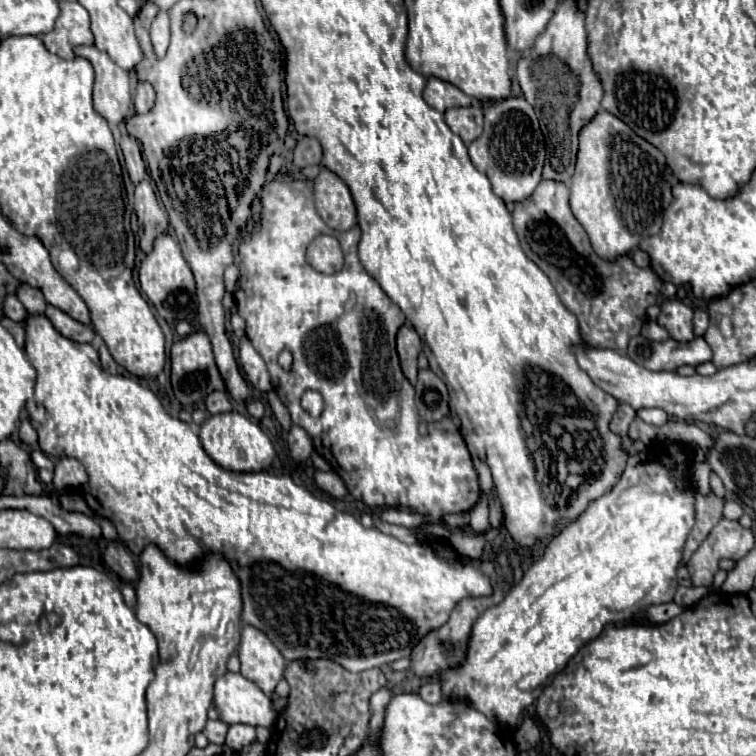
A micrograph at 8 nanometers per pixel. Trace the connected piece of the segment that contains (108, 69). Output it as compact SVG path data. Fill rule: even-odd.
M92 44L76 46L74 54L86 58L94 66L94 110L110 124L120 124L126 118L132 102L128 72Z

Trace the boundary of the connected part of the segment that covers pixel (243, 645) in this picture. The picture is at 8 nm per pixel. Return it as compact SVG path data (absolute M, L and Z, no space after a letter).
M244 624L238 656L242 664L240 674L258 684L266 694L272 696L286 668L286 660L274 646L274 642L262 630Z

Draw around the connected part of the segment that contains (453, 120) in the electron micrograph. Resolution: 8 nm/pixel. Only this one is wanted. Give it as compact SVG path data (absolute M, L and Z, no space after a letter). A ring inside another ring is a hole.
M478 106L448 108L444 112L444 118L450 130L458 134L464 144L470 144L474 138L482 134L482 108Z

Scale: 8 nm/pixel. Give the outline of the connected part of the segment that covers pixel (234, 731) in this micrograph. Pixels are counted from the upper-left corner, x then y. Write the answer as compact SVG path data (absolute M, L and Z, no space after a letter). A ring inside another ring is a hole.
M232 724L226 736L226 746L230 746L232 750L240 752L244 746L252 744L256 740L256 728L254 726L246 726L246 724Z

